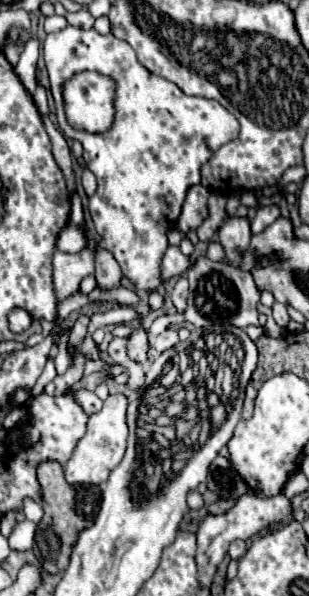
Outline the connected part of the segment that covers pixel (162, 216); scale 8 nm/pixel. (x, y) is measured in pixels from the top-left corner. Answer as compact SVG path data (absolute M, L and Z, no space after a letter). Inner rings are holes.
M66 26L60 32L52 32L46 36L42 46L42 56L46 62L46 70L50 76L50 92L54 96L56 106L56 118L58 126L64 136L76 138L84 146L84 162L94 172L98 180L98 190L90 198L88 210L94 220L94 228L100 236L98 246L112 252L118 260L124 276L138 288L138 290L158 290L164 286L162 278L162 256L168 248L166 234L170 228L174 228L182 202L186 198L186 192L190 186L200 184L200 168L208 162L208 158L226 142L234 140L238 136L238 120L218 102L200 98L200 96L186 96L176 84L168 82L162 76L156 76L148 72L136 58L132 46L120 38L114 38L114 34L98 34L94 28L82 30L74 26ZM82 70L96 70L100 74L106 74L116 80L116 118L108 132L102 134L88 134L82 130L76 130L68 124L64 114L64 102L62 102L62 84L76 72Z

